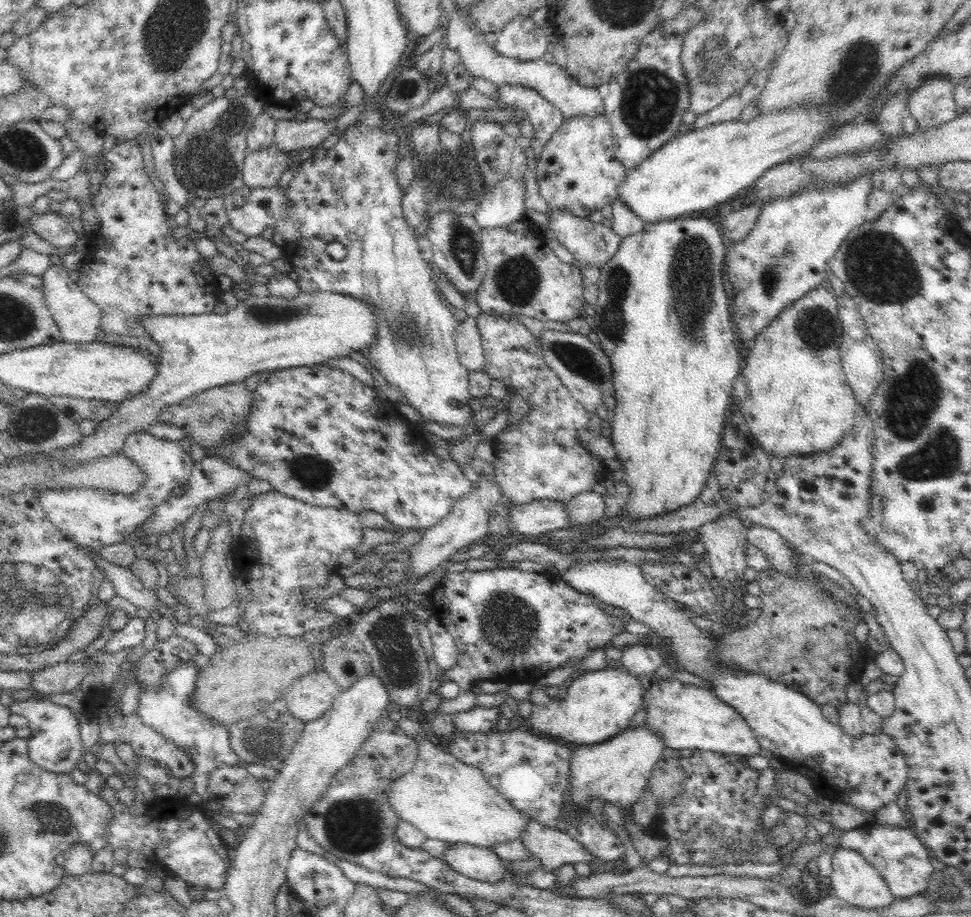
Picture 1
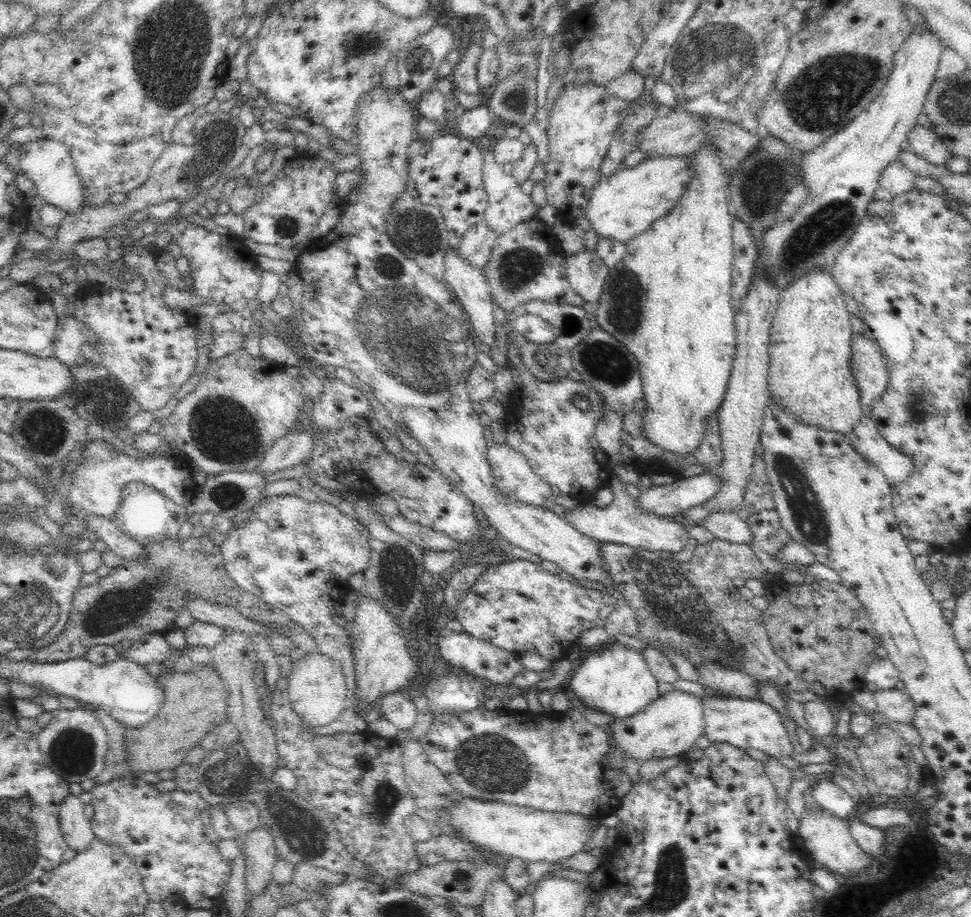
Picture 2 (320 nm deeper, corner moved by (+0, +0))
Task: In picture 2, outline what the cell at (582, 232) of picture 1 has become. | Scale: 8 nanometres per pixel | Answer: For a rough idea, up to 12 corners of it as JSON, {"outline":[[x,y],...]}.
{"outline":[[595,251],[567,256],[567,279],[585,303],[599,303],[608,267]]}

